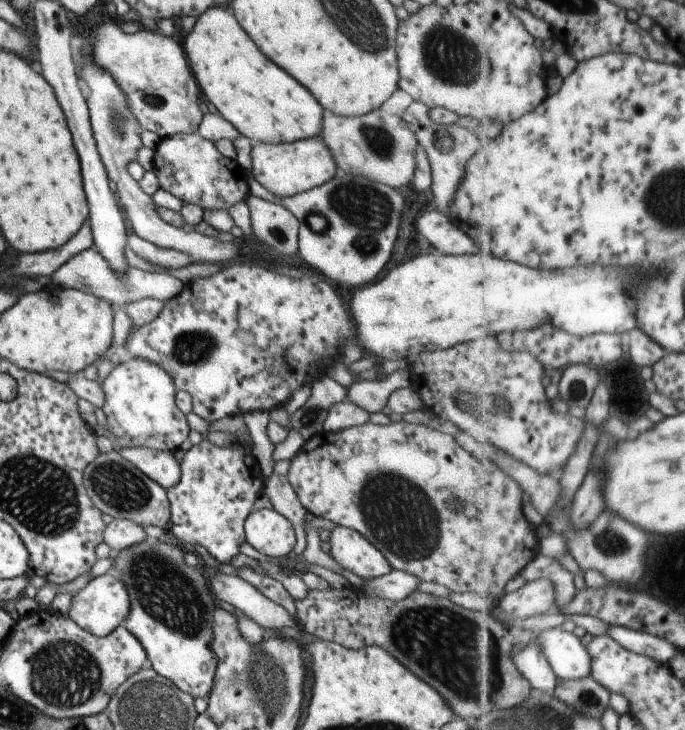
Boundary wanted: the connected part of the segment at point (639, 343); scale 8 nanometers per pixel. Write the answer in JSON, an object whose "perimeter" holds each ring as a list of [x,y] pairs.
{"perimeter":[[[640,328],[629,332],[628,336],[632,360],[640,368],[654,367],[660,360],[666,358],[666,355],[669,353],[660,342],[656,342],[652,336],[648,336]]]}

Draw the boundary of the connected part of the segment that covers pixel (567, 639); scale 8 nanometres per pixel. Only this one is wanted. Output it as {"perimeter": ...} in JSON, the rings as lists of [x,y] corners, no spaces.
{"perimeter":[[[561,626],[546,629],[538,635],[544,654],[561,681],[594,677],[595,657],[581,638]]]}

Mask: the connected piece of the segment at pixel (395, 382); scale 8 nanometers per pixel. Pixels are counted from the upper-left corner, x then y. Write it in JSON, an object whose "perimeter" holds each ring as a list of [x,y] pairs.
{"perimeter":[[[397,370],[394,374],[377,380],[357,380],[346,388],[346,398],[360,406],[368,414],[387,411],[388,399],[394,390],[411,386],[408,370]]]}

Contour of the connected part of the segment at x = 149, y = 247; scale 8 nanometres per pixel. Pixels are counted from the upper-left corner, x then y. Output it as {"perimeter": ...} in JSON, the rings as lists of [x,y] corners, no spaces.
{"perimeter":[[[130,231],[128,245],[139,257],[152,265],[164,269],[179,269],[191,263],[188,254],[180,254],[176,250],[159,247],[157,244],[140,238],[136,233]]]}

